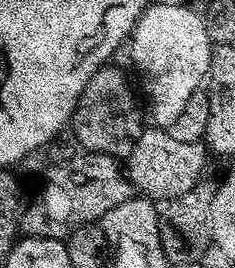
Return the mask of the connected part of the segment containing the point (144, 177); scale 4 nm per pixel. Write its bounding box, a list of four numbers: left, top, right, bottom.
[124,127,208,202]

